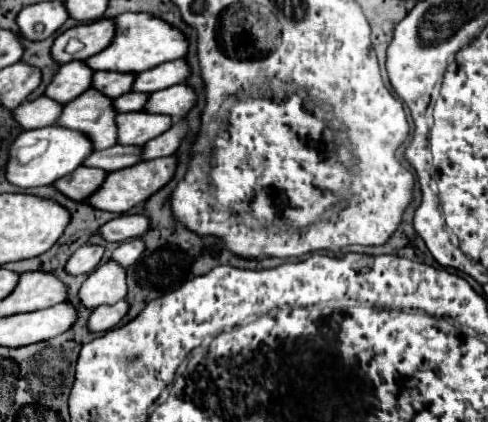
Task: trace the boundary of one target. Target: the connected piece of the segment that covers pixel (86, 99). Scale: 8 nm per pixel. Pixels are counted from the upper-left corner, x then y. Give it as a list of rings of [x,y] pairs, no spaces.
[[[89,88],[79,98],[65,104],[65,110],[57,124],[83,132],[91,138],[95,150],[105,150],[117,144],[117,110],[113,110],[113,98]]]

